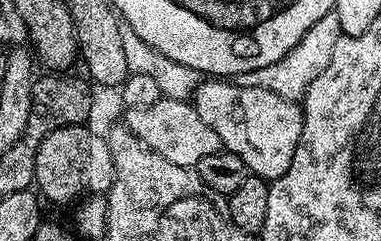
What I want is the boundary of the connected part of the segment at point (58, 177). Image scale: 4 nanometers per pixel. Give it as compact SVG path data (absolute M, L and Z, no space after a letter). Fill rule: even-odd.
M86 124L66 125L55 129L37 147L34 184L44 198L59 205L78 202L84 195L103 195L110 189L115 172L106 136L87 129Z

